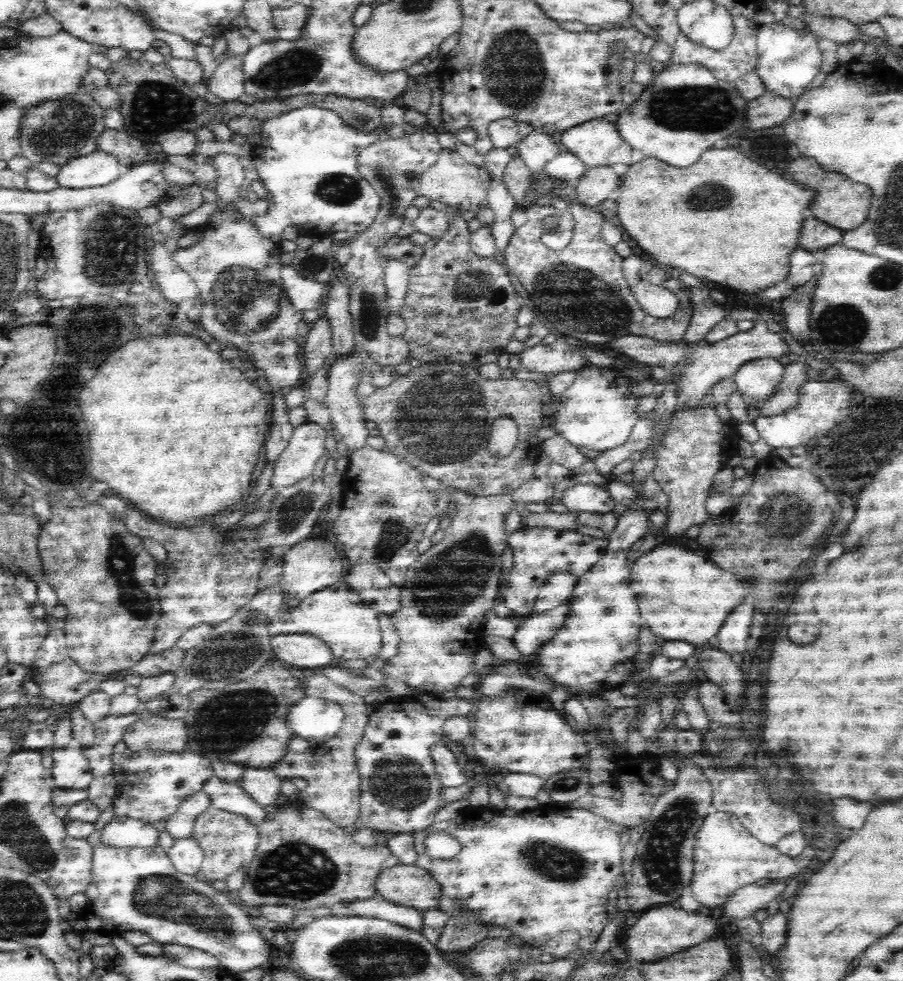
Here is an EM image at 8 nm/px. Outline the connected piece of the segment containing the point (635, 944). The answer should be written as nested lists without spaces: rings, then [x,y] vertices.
[[[659,905],[642,913],[636,924],[630,925],[626,932],[624,948],[632,958],[642,962],[657,962],[665,957],[682,952],[684,948],[696,946],[708,938],[712,938],[716,926],[710,918],[700,916],[704,912],[686,912],[680,908]]]

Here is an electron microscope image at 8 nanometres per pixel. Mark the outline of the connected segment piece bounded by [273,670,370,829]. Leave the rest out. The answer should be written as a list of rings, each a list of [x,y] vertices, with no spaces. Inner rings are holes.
[[[302,670],[302,676],[308,680],[305,694],[310,697],[321,698],[339,704],[345,712],[344,726],[334,736],[334,740],[314,746],[307,753],[289,751],[280,761],[273,766],[274,772],[280,778],[302,778],[307,786],[300,792],[303,808],[312,808],[327,817],[335,826],[345,829],[355,826],[360,819],[361,776],[357,767],[356,747],[362,740],[367,722],[370,717],[364,713],[366,702],[364,697],[350,692],[347,688],[338,686],[323,674],[314,674],[318,670]]]

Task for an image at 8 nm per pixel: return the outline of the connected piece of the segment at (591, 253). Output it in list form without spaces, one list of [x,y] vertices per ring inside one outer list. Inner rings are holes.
[[[580,202],[572,204],[570,211],[574,219],[572,238],[564,248],[552,250],[538,240],[538,220],[534,222],[534,214],[538,214],[538,205],[531,204],[525,210],[526,222],[514,231],[503,256],[502,262],[507,272],[519,288],[530,292],[530,300],[534,302],[538,312],[544,314],[544,318],[552,324],[552,328],[556,328],[560,334],[566,334],[566,339],[586,346],[592,344],[609,345],[616,338],[630,335],[647,337],[664,343],[683,341],[684,334],[691,322],[693,308],[691,300],[686,295],[685,288],[680,286],[680,281],[676,277],[672,277],[670,272],[664,271],[662,266],[654,265],[652,270],[650,269],[650,274],[648,274],[650,282],[671,290],[679,300],[679,305],[670,318],[655,319],[648,316],[640,308],[638,301],[632,297],[630,287],[626,285],[626,279],[624,279],[621,271],[623,257],[615,251],[614,247],[604,243],[600,237],[600,228],[602,228],[602,222],[604,222],[602,213],[596,212],[596,210],[592,210],[592,208],[582,205]]]

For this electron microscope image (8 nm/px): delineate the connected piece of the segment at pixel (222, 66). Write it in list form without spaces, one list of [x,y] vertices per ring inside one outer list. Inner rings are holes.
[[[243,56],[223,59],[207,80],[208,92],[216,94],[224,104],[236,102],[244,94]]]

